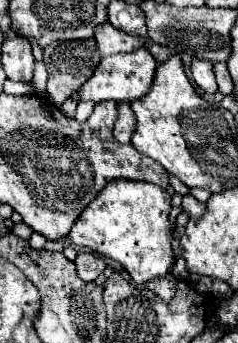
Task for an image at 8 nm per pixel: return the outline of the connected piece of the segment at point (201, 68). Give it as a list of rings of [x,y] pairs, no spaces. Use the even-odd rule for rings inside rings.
[[[193,59],[191,61],[191,73],[195,83],[207,91],[207,93],[215,93],[217,91],[217,83],[215,83],[215,73],[213,73],[213,65],[201,59]]]

